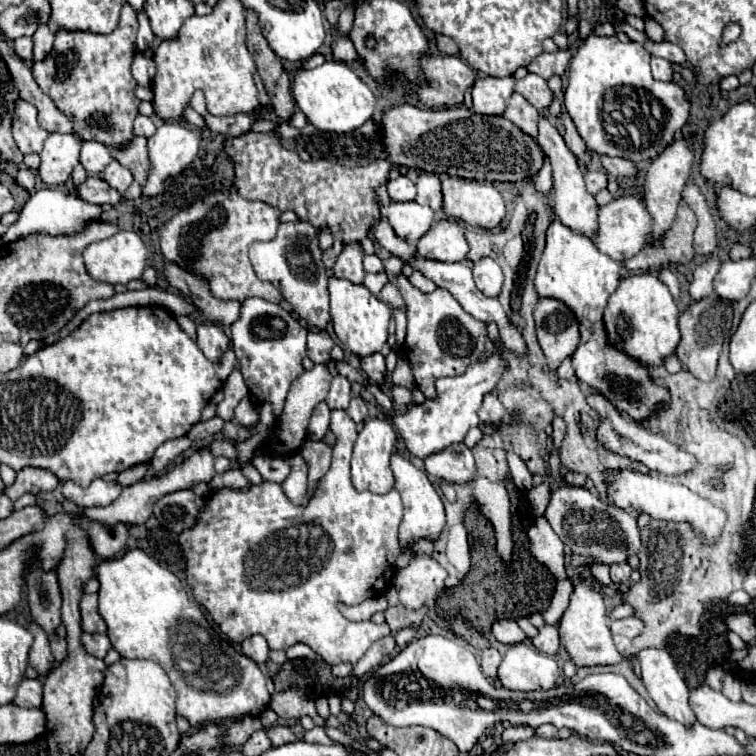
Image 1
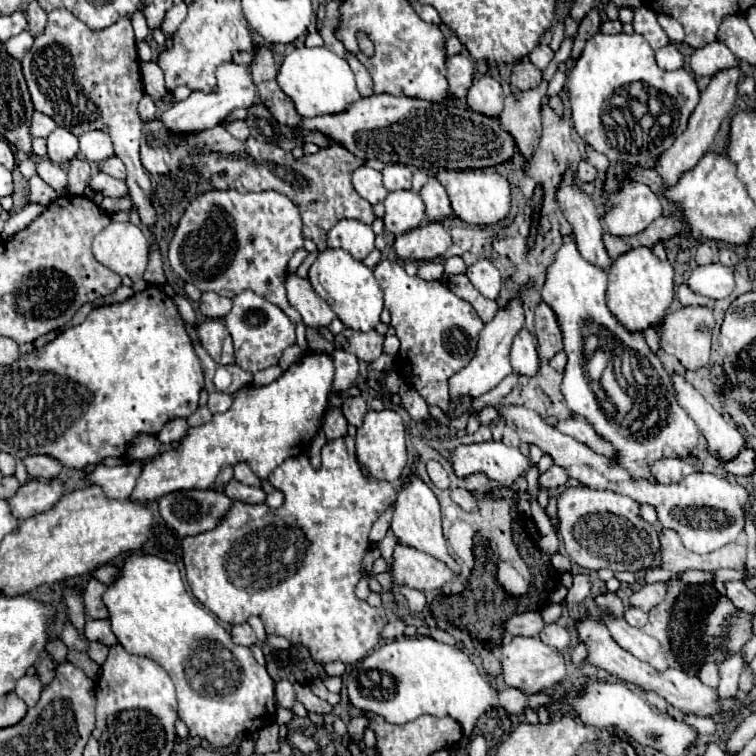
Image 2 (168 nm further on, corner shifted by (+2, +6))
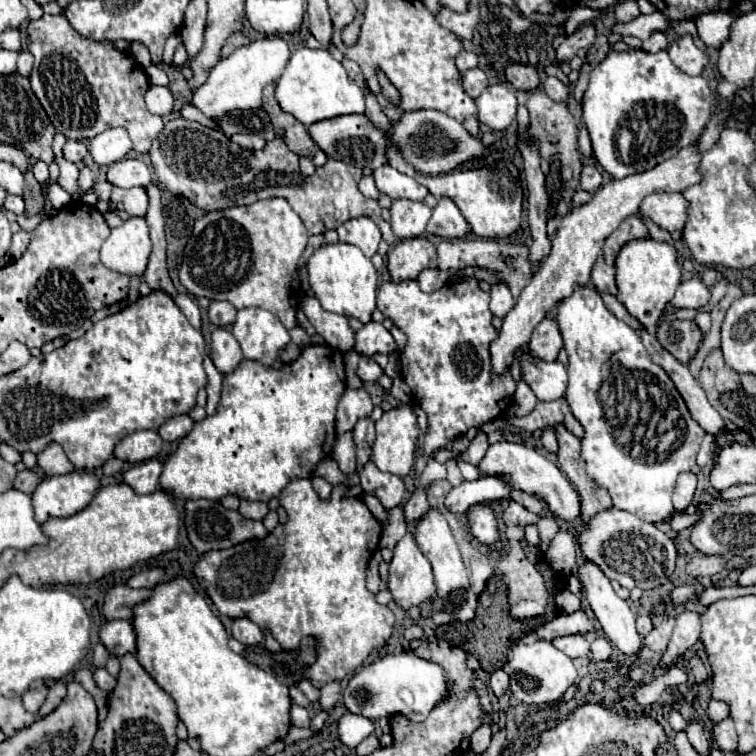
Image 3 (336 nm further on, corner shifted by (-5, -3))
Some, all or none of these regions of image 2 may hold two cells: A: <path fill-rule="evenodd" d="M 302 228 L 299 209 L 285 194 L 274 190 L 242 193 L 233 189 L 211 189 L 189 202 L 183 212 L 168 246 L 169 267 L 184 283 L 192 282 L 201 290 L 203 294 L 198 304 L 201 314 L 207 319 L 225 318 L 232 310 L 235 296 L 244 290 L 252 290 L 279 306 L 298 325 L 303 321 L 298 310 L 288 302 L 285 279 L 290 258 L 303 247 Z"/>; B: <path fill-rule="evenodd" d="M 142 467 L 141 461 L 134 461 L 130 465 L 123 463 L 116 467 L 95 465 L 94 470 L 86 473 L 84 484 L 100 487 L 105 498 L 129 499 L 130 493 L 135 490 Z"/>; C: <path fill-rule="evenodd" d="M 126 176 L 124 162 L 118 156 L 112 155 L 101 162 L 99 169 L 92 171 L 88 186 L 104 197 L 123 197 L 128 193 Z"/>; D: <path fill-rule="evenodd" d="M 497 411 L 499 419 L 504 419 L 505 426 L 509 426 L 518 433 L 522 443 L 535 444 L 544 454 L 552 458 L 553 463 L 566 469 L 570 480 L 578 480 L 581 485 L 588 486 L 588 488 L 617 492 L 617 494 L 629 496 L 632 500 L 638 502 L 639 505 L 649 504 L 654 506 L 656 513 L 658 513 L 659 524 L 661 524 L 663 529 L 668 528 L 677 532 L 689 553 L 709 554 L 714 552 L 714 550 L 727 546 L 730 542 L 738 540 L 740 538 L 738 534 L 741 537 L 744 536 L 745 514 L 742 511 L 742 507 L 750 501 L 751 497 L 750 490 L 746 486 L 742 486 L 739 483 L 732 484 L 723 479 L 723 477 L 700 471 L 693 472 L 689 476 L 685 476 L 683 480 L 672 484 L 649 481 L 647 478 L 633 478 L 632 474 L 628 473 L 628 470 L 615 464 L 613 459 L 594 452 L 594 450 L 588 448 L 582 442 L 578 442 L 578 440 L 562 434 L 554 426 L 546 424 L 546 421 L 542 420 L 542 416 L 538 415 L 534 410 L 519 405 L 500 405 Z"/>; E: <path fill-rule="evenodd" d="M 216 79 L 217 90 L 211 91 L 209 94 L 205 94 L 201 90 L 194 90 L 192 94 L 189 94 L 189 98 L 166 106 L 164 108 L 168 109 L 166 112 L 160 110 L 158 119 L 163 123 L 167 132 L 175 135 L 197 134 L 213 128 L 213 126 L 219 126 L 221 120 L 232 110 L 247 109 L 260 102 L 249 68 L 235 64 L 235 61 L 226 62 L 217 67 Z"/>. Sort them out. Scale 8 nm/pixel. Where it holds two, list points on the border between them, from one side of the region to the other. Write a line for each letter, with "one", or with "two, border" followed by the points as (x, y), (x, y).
A: two, border (203, 293), (206, 290), (211, 290), (232, 299)
B: one
C: two, border (99, 169), (112, 176), (124, 181)
D: one
E: one

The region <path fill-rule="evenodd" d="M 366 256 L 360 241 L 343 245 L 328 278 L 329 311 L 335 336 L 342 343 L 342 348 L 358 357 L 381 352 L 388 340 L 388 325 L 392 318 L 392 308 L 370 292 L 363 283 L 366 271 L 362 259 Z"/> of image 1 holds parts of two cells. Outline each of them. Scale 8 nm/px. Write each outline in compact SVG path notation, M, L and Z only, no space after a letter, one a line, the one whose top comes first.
M351 241L351 243L343 245L330 274L345 277L354 284L363 283L366 271L364 271L362 259L366 256L360 241Z
M330 274L328 278L329 311L331 324L342 348L358 356L368 356L381 352L388 340L388 325L391 320L391 307L377 298L364 283L354 284L345 277Z

